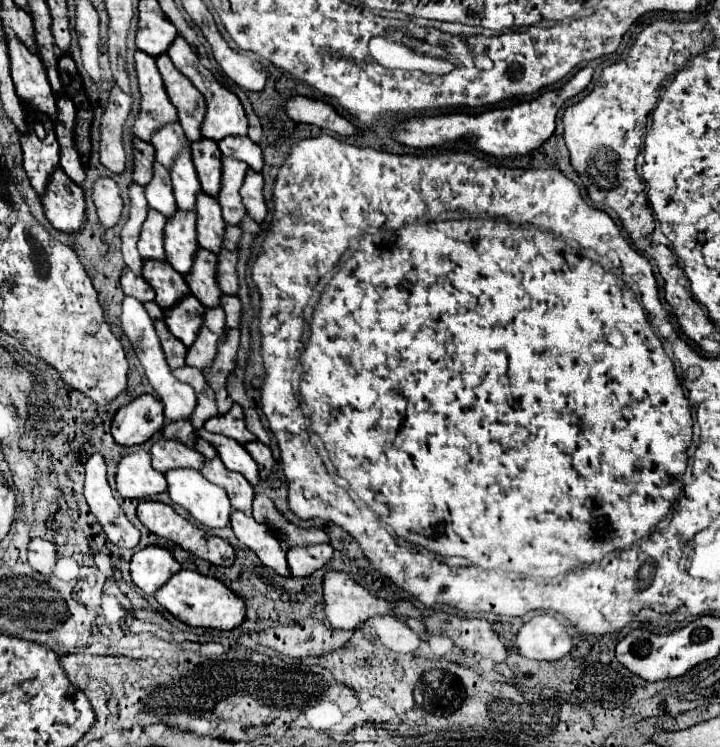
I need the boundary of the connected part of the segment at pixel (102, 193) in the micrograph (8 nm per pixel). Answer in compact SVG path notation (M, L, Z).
M101 177L93 183L93 203L97 207L97 215L103 227L117 225L123 211L123 201L119 195L119 187L113 179Z

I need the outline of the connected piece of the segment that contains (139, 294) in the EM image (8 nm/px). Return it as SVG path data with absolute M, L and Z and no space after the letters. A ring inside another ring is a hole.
M127 267L121 273L121 289L125 295L131 295L131 297L139 299L141 303L155 299L155 291L151 287L147 287L147 281L141 275L135 275Z

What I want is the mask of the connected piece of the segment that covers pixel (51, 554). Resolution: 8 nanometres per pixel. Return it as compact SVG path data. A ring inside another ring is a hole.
M31 539L27 545L27 561L33 569L37 569L41 575L51 575L51 569L55 565L57 553L55 553L55 545L51 541L45 539Z

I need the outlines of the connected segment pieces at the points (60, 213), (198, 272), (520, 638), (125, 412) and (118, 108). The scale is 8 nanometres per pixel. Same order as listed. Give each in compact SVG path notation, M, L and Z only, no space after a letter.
M57 167L47 183L47 195L39 195L45 217L59 231L79 231L85 223L85 197L83 189L63 175Z
M201 249L195 253L195 267L191 267L191 275L185 275L189 291L205 305L205 307L219 307L221 291L215 281L217 275L217 255Z
M535 615L519 629L515 637L515 647L519 655L527 659L557 661L571 651L573 643L567 627L561 625L555 617Z
M141 395L115 413L111 435L121 447L141 445L163 427L163 421L163 403L153 395Z
M113 85L109 99L105 103L103 119L101 119L101 145L99 145L99 161L113 173L121 173L125 169L125 151L121 143L123 123L131 111L131 97L123 93L117 85Z

